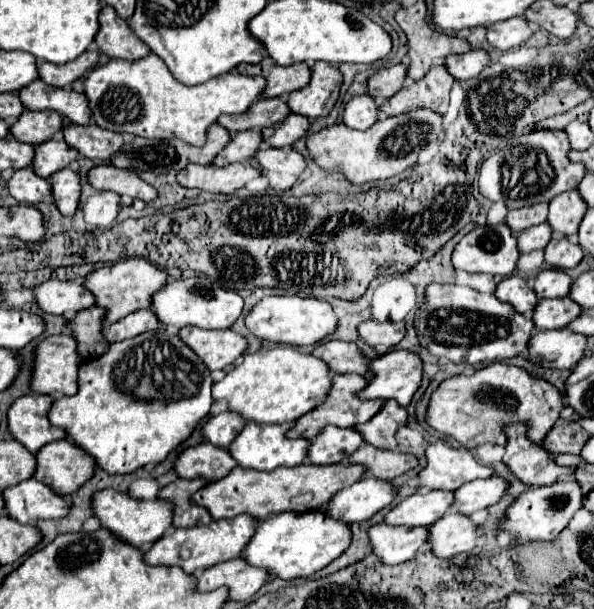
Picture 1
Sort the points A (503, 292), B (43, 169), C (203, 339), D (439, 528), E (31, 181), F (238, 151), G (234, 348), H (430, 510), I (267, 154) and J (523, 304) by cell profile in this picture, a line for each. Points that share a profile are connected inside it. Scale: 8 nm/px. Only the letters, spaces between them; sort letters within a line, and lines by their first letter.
A J
B
C G
D
E
F
H
I

